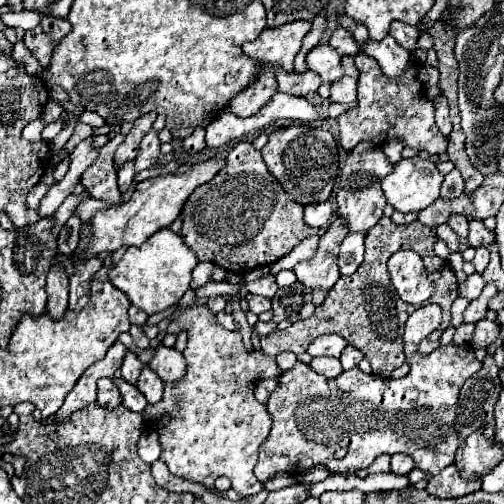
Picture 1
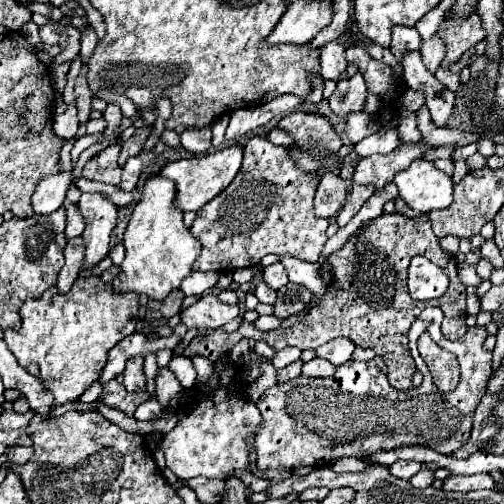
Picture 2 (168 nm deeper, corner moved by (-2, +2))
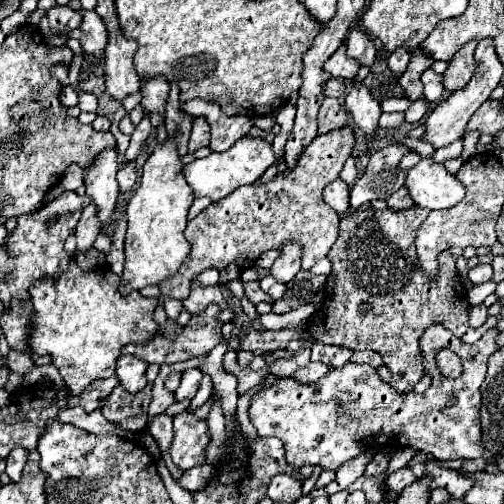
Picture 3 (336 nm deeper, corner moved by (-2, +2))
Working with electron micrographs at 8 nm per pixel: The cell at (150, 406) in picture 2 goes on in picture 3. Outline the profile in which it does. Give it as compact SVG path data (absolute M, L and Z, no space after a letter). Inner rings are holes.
M156 414L154 418L150 418L150 424L146 430L158 442L160 450L170 448L170 442L172 442L172 418L170 416Z

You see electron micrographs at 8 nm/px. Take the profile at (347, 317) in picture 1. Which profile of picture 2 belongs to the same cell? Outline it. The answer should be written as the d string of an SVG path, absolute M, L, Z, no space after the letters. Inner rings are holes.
M398 212L394 214L380 214L364 222L340 248L334 258L334 282L336 292L330 298L330 288L324 300L318 304L318 312L310 310L302 320L292 324L290 328L278 328L270 332L258 330L254 324L242 320L236 332L226 332L222 328L210 330L200 338L194 338L180 356L204 356L208 360L216 360L230 352L242 338L248 340L264 340L270 348L282 350L286 346L296 346L300 350L316 350L318 346L326 344L334 338L348 338L356 346L372 348L388 366L390 374L388 380L396 390L412 388L412 376L416 372L410 348L408 348L408 330L418 314L426 308L426 302L412 300L406 286L406 272L412 256L426 256L434 264L442 266L446 276L450 278L450 286L446 294L438 300L432 300L432 306L440 306L444 310L444 336L450 340L458 340L466 334L466 286L458 278L458 264L456 258L440 248L438 238L430 228L428 214L420 214L416 218L406 218Z

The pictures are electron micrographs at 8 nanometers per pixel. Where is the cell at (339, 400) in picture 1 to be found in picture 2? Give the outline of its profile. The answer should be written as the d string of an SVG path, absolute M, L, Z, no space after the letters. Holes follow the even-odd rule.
M426 308L418 320L414 320L408 338L414 362L424 376L420 388L398 392L390 386L384 372L380 372L374 360L356 362L350 360L336 368L330 378L306 378L276 384L262 394L258 410L262 414L260 428L254 436L254 448L258 452L258 470L320 466L334 458L354 456L368 458L380 450L394 450L410 444L428 446L440 454L454 454L470 438L472 416L492 374L492 352L484 348L488 336L484 326L468 328L464 338L450 342L440 332L442 310ZM428 332L442 348L456 354L460 362L460 384L452 392L440 392L432 382L432 376L418 352L418 338Z

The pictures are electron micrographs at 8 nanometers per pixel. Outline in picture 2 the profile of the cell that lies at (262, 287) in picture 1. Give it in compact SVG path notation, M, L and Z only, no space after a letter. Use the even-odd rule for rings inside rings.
M276 262L276 264L272 264L272 266L266 266L266 268L258 268L258 270L262 272L264 282L266 282L268 286L272 286L274 290L282 288L284 284L288 284L288 274L286 274L286 268L284 268L280 262Z

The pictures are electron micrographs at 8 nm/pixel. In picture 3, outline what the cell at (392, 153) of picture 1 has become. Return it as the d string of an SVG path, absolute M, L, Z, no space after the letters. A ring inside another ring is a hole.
M416 100L416 102L412 102L410 104L410 108L406 110L406 122L410 122L410 124L416 124L416 122L420 122L422 120L422 116L428 112L428 100Z

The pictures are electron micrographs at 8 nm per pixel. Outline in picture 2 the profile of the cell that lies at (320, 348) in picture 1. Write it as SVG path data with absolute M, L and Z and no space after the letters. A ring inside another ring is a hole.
M334 338L330 342L326 342L324 346L316 348L316 356L318 358L326 358L328 362L332 362L334 366L342 366L344 362L348 362L352 358L354 352L354 344L350 344L346 338Z

